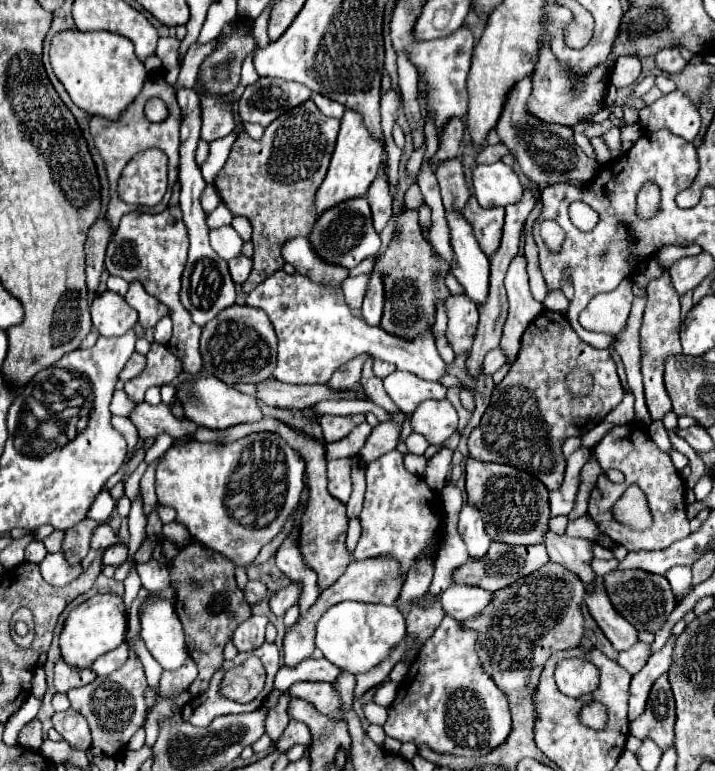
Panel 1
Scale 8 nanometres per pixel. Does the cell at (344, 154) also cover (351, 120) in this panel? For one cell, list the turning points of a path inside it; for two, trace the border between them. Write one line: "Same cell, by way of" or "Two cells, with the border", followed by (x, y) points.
Same cell, by way of (343, 136)

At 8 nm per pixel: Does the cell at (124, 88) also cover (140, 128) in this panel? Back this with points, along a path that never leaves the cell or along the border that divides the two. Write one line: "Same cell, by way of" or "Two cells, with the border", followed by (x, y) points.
Two cells, with the border (91, 116), (102, 116), (106, 119), (117, 121), (121, 112), (124, 112), (138, 98), (149, 76)

